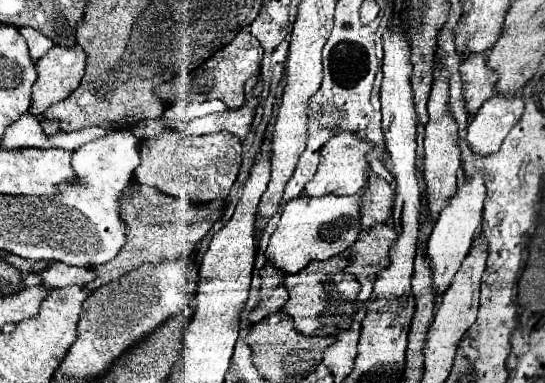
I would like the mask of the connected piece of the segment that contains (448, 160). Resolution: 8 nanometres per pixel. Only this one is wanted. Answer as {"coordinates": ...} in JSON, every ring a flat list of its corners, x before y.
{"coordinates":[[442,71,432,85,428,99,428,123,424,127,424,183,426,183,426,209,432,223,436,223,438,213,448,207,448,201,456,193,456,179,460,169,460,147,456,121,448,115,448,73]]}

